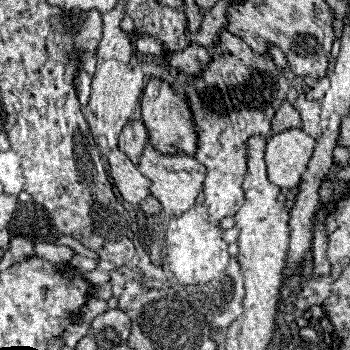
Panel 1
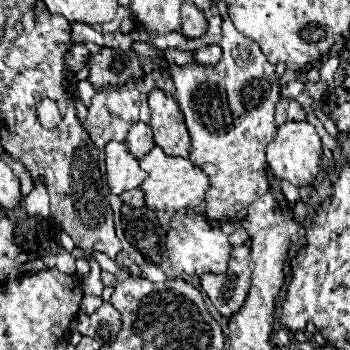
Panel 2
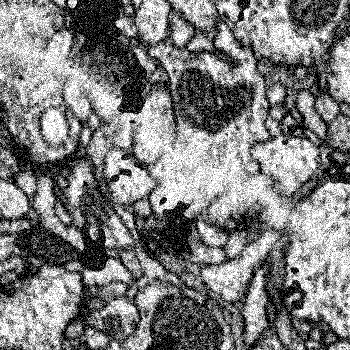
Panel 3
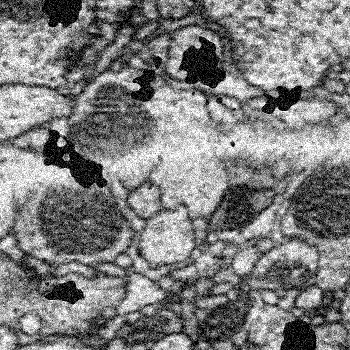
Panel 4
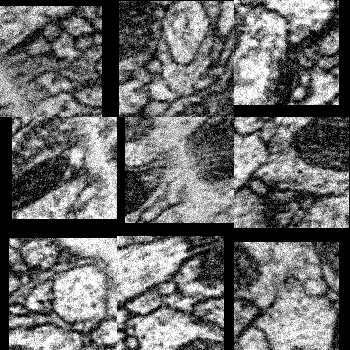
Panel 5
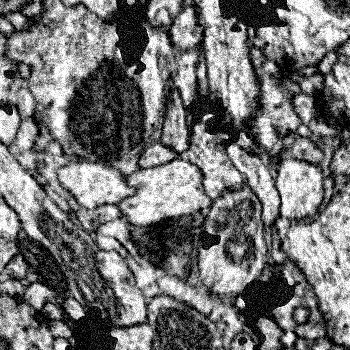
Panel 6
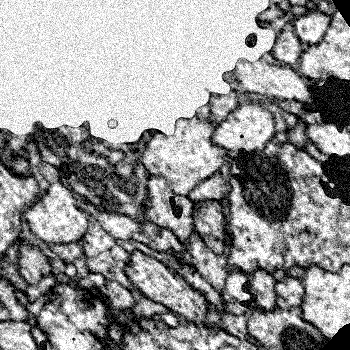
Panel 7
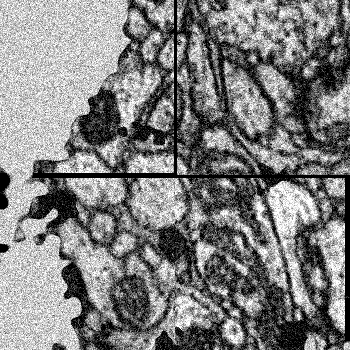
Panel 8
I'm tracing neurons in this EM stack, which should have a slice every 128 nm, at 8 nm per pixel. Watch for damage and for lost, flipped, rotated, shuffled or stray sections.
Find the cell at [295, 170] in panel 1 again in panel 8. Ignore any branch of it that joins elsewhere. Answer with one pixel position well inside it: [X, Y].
[291, 207]

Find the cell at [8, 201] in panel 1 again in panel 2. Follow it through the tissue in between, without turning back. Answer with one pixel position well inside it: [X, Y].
[0, 234]

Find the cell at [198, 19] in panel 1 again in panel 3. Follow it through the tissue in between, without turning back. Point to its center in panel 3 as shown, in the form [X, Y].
[181, 32]

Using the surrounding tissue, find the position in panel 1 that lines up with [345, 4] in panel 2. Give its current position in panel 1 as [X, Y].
[343, 8]

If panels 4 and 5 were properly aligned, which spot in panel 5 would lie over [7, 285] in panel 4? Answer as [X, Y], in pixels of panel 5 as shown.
[266, 207]

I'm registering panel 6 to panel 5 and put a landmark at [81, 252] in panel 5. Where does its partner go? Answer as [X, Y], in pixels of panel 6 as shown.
[339, 189]

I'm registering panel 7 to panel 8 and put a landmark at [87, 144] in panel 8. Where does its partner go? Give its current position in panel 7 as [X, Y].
[262, 155]

